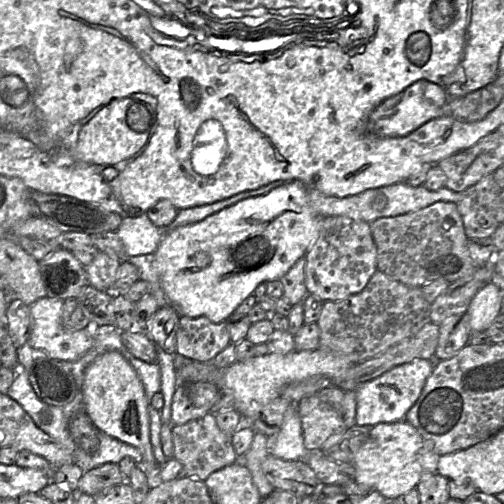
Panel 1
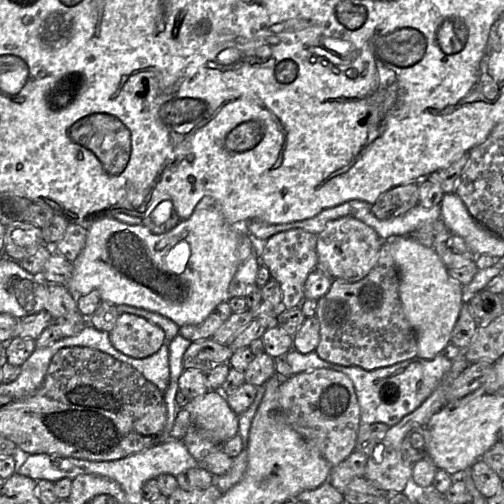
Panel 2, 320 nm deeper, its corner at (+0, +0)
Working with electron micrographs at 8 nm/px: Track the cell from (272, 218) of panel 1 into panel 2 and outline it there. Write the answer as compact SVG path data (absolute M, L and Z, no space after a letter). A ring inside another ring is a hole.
M204 197L191 216L181 220L172 230L155 234L144 225L128 225L109 217L100 217L87 225L85 246L73 264L73 275L65 286L75 296L97 292L101 300L113 305L125 304L158 313L179 327L199 324L224 301L228 301L228 288L242 264L239 250L241 226L232 226L222 216L217 202Z

